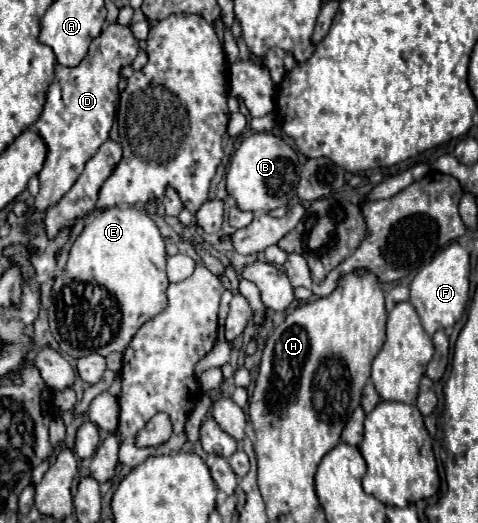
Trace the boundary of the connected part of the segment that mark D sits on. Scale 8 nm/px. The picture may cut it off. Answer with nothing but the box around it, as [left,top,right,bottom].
[30,23,138,221]

